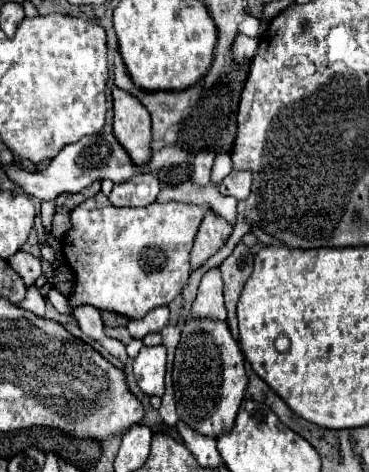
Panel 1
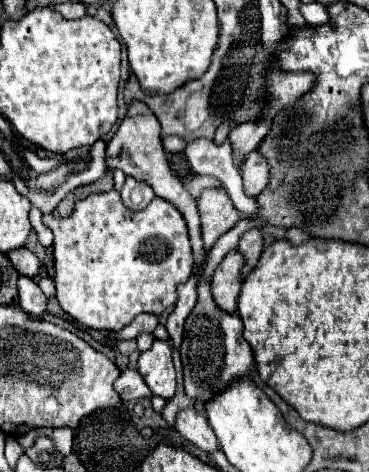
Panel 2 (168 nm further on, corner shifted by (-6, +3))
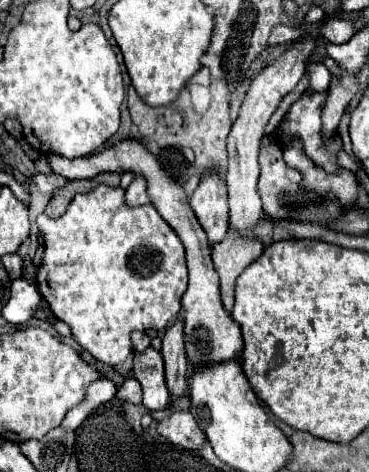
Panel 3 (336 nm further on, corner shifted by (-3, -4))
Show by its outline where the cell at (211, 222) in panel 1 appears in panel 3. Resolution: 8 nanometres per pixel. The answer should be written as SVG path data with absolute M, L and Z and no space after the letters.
M206 175L200 179L198 189L190 197L190 205L204 227L208 241L214 245L228 233L228 205L226 183L218 175Z

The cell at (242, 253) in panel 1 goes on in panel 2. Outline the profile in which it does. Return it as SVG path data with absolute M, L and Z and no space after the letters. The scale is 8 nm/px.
M251 228L249 232L245 232L239 238L237 250L247 258L245 268L243 268L243 278L245 278L253 270L253 266L257 264L261 252L263 252L263 236L261 236L261 230L259 228Z

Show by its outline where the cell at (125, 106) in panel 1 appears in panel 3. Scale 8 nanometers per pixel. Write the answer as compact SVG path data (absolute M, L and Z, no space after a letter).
M120 139L106 147L104 151L80 157L80 159L64 159L62 155L48 155L48 163L54 173L64 175L68 179L92 179L106 171L124 173L130 171L134 177L144 177L148 187L146 193L152 201L152 205L158 209L158 213L164 217L164 221L178 233L178 237L184 243L186 249L186 263L188 263L188 289L182 297L182 309L184 309L184 341L186 341L186 355L190 359L190 365L210 365L210 363L224 363L224 361L236 361L242 355L242 331L240 325L230 317L230 313L222 307L220 291L218 291L218 275L210 259L210 245L204 235L204 229L200 227L188 197L180 183L176 183L162 163L146 149L142 139Z

